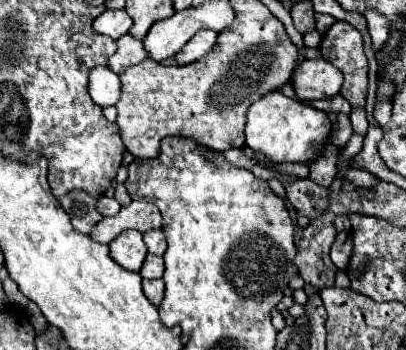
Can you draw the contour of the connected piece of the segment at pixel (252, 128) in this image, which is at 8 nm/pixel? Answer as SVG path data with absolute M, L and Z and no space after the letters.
M281 91L263 95L247 109L247 125L245 125L247 147L265 153L275 163L315 161L317 153L313 149L313 143L321 145L329 137L329 131L331 131L331 119L327 117L327 113L307 103L289 99Z

